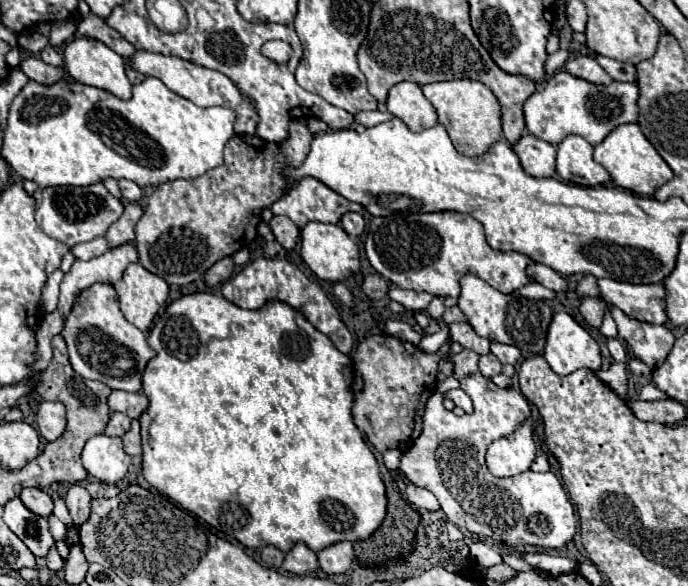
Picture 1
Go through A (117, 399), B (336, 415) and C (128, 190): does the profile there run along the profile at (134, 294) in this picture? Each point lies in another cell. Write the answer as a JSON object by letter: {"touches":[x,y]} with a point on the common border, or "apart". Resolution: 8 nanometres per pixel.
{"A":"apart","B":{"touches":[157,315]},"C":"apart"}

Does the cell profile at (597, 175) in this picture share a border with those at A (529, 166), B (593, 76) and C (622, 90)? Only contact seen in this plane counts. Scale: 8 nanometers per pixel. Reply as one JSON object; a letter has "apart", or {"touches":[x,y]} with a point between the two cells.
{"A":{"touches":[555,161]},"B":"apart","C":{"touches":[578,135]}}

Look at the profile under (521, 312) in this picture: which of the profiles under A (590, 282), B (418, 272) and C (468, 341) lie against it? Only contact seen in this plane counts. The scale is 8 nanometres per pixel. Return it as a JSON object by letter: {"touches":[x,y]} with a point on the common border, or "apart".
{"A":"apart","B":{"touches":[483,280]},"C":{"touches":[476,332]}}

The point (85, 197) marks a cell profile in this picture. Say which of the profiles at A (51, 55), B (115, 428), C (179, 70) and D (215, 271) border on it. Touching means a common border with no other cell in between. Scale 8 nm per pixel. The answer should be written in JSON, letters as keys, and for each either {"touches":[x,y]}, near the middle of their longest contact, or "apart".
{"A":"apart","B":"apart","C":"apart","D":"apart"}

